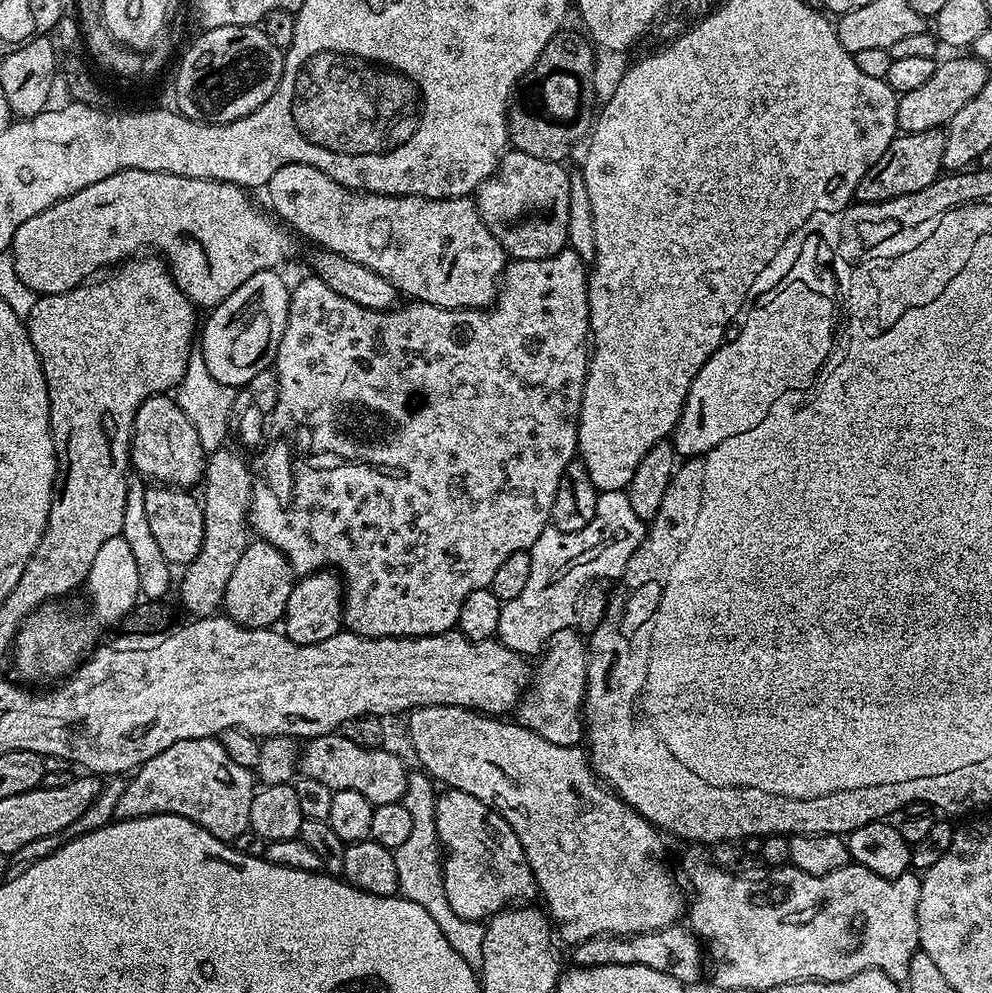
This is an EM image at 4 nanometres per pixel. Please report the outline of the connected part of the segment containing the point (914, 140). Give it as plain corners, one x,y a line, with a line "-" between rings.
906,132
898,134
886,146
886,154
870,166
868,173
856,188
855,199
861,204
877,204
890,198
898,198
906,194
914,194
918,190
926,190
941,175
944,163
944,132

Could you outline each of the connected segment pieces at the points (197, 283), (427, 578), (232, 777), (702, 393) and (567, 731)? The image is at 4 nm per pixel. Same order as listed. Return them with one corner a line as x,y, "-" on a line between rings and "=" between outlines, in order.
133,168
122,170
118,174
110,174
110,178
102,178
102,182
94,182
90,186
86,186
86,190
78,190
78,194
60,200
54,206
42,210
42,214
34,214
34,218
22,222
22,226
18,226
18,230
14,234
10,249
10,254
14,258
14,270
18,270
18,278
22,278
22,282
26,282
26,286
30,286
30,290
34,290
38,294
53,296
59,292
68,292
72,288
79,288
81,284
91,281
97,275
95,272
99,268
105,267
104,269
107,269
109,266
119,265
145,250
151,250
166,261
172,279
184,291
188,301
196,305
197,309
211,310
226,298
230,298
230,294
234,294
234,290
238,290
238,286
242,286
242,282
254,278
254,274
259,272
271,272
279,269
281,267
279,264
286,263
296,252
296,244
292,241
294,239
293,233
275,215
269,214
267,211
264,213
248,196
251,195
245,189
239,188
237,184
227,184
221,180
182,178
178,174
162,174
154,170
134,170
=
567,247
567,248
563,248
563,249
562,249
562,250
561,250
561,252
559,252
559,253
558,253
558,254
554,254
554,255
553,255
553,256
551,256
551,257
550,257
550,258
538,258
538,259
537,259
537,260
512,260
512,261
511,261
511,263
509,263
509,264
508,264
508,265
507,265
507,267
505,267
505,269
504,269
504,274
503,274
503,277
502,277
502,283
501,283
501,284
500,284
500,285
499,285
499,288
498,288
498,295
497,295
497,297
496,297
496,299
495,299
495,301
494,301
494,303
493,303
493,304
492,304
492,305
491,305
491,307
489,307
489,308
439,308
439,307
438,307
438,306
430,306
430,305
429,305
429,304
427,304
427,303
426,303
426,302
422,302
422,301
421,301
421,300
412,300
412,301
411,301
411,302
404,302
404,303
408,303
408,304
404,304
404,303
401,303
401,304
400,304
400,305
399,305
399,306
397,306
397,307
395,307
395,308
389,308
389,309
388,309
388,311
387,311
387,312
379,312
379,311
378,311
378,310
370,310
370,309
369,309
369,308
367,308
367,307
366,307
366,306
358,306
358,302
350,302
350,298
342,298
342,294
334,294
334,290
330,290
330,286
326,286
326,282
322,282
322,281
321,281
321,280
320,280
320,279
318,279
318,278
317,278
317,276
316,276
316,275
315,275
315,274
312,274
312,275
309,275
309,280
304,280
304,281
302,281
302,282
301,282
301,284
300,284
300,285
298,285
298,286
297,286
297,288
296,288
296,285
295,285
295,287
293,287
293,288
292,288
292,289
291,289
291,292
290,292
290,295
289,295
289,297
288,297
288,325
287,325
287,326
286,326
286,330
285,330
285,331
284,331
284,333
283,333
283,334
282,334
282,342
281,342
281,343
280,343
280,345
279,345
279,346
278,346
278,354
277,354
277,355
276,355
276,363
275,363
275,365
274,365
274,371
275,371
275,374
276,374
276,391
275,391
275,393
274,393
274,407
273,407
273,408
272,408
272,409
271,409
271,411
272,411
272,410
273,410
273,412
272,412
272,416
271,416
271,412
270,412
270,420
271,420
271,423
272,423
272,420
273,420
273,422
274,422
274,423
276,423
276,437
274,437
274,438
273,438
273,440
272,440
272,445
270,445
270,444
271,444
271,440
270,440
270,443
269,443
269,444
268,444
268,445
267,445
267,447
265,447
265,448
264,448
264,449
263,449
263,451
261,451
261,452
260,452
260,453
259,453
259,455
260,455
260,454
261,454
261,456
260,456
260,469
259,469
259,468
258,468
258,467
257,467
257,468
256,468
256,469
255,469
255,472
254,472
254,475
253,475
253,477
252,477
252,506
251,506
251,509
250,509
250,511
249,511
249,514
248,514
248,522
249,522
249,525
250,525
250,528
251,528
251,531
252,531
252,532
253,532
253,533
255,533
255,535
256,535
256,536
257,536
257,537
259,537
259,539
262,539
262,540
265,540
265,541
266,541
266,542
270,542
270,546
274,546
274,547
275,547
275,548
276,548
276,549
277,549
277,550
279,550
279,551
280,551
280,552
281,552
281,553
282,553
282,555
284,555
284,557
286,557
286,558
287,558
287,560
288,560
288,564
289,564
289,566
291,566
291,568
292,568
292,571
293,571
293,573
295,573
295,575
296,575
296,576
297,576
297,577
302,577
302,576
307,576
307,575
308,575
308,574
309,574
309,573
312,573
312,572
318,572
318,571
321,571
321,570
335,570
335,571
336,571
336,572
337,572
337,573
338,573
338,575
339,575
339,577
340,577
340,579
341,579
341,581
342,581
342,583
343,583
343,586
344,586
344,591
345,591
345,594
344,594
344,615
343,615
343,617
342,617
342,620
343,620
343,623
344,623
344,624
345,624
345,625
346,625
346,628
347,628
347,631
349,631
349,632
357,632
357,633
358,633
358,635
359,635
359,636
377,636
377,637
378,637
378,638
386,638
386,637
387,637
387,636
433,636
433,635
434,635
434,634
442,634
442,633
443,633
443,632
451,632
451,631
453,631
453,629
455,629
455,628
456,628
456,627
457,627
457,622
456,622
456,619
457,619
457,618
458,618
458,614
459,614
459,613
460,613
460,611
461,611
461,610
462,610
462,602
466,602
466,594
474,594
474,590
482,590
482,589
483,589
483,588
486,588
486,587
489,587
489,585
491,585
491,583
492,583
492,579
493,579
493,578
494,578
494,573
495,573
495,572
496,572
496,571
498,571
498,566
502,566
502,562
506,562
506,558
510,558
510,554
514,554
514,553
515,553
515,552
526,552
526,551
529,551
529,549
531,549
531,547
532,547
532,544
533,544
533,542
535,542
535,540
536,540
536,539
537,539
537,538
538,538
538,534
542,534
542,530
543,530
543,529
544,529
544,528
546,528
546,527
549,527
549,524
550,524
550,521
551,521
551,519
552,519
552,507
553,507
553,506
554,506
554,494
555,494
555,492
556,492
556,491
557,491
557,490
558,490
558,482
562,482
562,474
563,474
563,473
564,473
564,471
565,471
565,470
566,470
566,466
567,466
567,465
568,465
568,463
570,463
570,462
571,462
571,461
572,461
572,459
574,459
574,457
575,457
575,456
576,456
576,455
577,455
577,450
576,450
576,420
577,420
577,418
578,418
578,417
579,417
579,416
580,416
580,407
581,407
581,406
582,406
582,390
583,390
583,389
584,389
584,387
585,387
585,386
586,386
586,374
587,374
587,373
588,373
588,357
589,357
589,355
590,355
590,333
589,333
589,330
588,330
588,273
589,273
589,269
588,269
588,268
587,268
587,267
586,267
586,266
585,266
585,264
584,264
584,263
583,263
583,262
581,262
581,261
580,261
580,259
579,259
579,258
578,258
578,254
574,254
574,250
573,250
573,249
572,249
572,248
570,248
570,247
=
207,736
174,742
174,746
154,754
154,758
135,769
132,778
125,783
122,798
118,798
116,820
158,814
181,816
225,842
234,842
238,834
249,831
250,806
258,784
253,769
231,760
219,739
=
804,274
804,288
790,286
786,288
772,306
751,307
751,311
743,317
744,325
736,337
721,344
710,359
701,366
698,374
690,382
690,390
684,399
682,414
678,418
676,428
672,431
670,441
675,448
675,455
680,458
703,458
714,446
722,446
726,438
734,438
734,434
746,434
778,402
783,396
793,392
802,392
811,385
819,374
821,366
828,361
834,343
832,319
837,319
838,310
834,304
826,304
818,296
824,296
824,282
816,280
814,274
=
575,627
558,630
558,634
548,639
546,651
539,657
540,665
537,668
535,665
531,673
530,687
514,709
515,723
538,733
546,742
554,742
554,746
577,746
586,736
584,691
588,685
588,646
585,637
580,637
576,631

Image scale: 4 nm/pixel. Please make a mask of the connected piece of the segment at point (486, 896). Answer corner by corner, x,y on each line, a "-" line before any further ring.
457,788
441,791
436,798
436,839
442,849
446,898
463,920
484,922
517,902
537,899
536,879
518,834
478,798

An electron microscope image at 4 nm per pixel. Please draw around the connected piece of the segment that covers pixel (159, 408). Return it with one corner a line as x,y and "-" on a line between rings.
171,395
151,396
138,406
132,427
130,464
145,481
192,490
203,481
205,463
206,454
202,442
198,442
198,430
194,430
190,418
186,418

